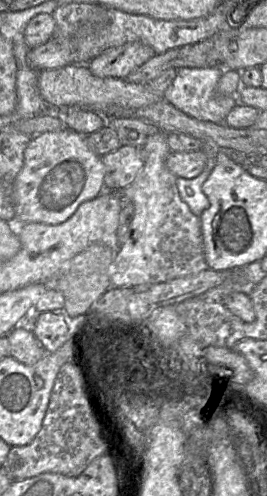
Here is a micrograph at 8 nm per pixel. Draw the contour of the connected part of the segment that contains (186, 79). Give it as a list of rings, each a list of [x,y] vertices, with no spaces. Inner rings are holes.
[[[222,67],[179,68],[175,79],[164,92],[163,99],[195,119],[222,124],[231,109],[239,103],[237,96],[223,97],[216,94],[216,86],[224,70]]]

